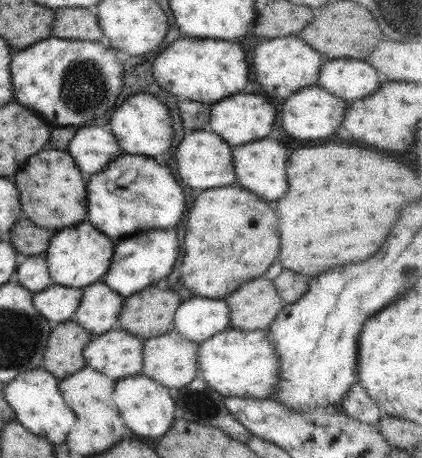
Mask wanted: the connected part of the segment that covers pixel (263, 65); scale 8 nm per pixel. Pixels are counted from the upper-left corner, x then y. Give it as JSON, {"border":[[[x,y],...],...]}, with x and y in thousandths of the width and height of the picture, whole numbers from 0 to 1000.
{"border":[[[685,76],[614,96],[600,109],[600,127],[592,133],[592,153],[614,192],[633,210],[661,210],[673,216],[718,188],[749,183],[756,144],[761,144],[761,122],[746,109],[737,109],[727,96],[718,96],[718,87],[704,87]]]}

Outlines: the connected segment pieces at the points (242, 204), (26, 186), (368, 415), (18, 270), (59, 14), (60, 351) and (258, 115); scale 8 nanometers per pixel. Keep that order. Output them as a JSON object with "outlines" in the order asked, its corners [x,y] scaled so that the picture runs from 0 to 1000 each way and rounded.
{"outlines":[[[[566,404],[491,410],[467,432],[448,432],[424,607],[457,646],[531,653],[581,614],[618,605],[652,568],[661,550],[656,476],[618,437]]],[[[102,328],[83,341],[69,341],[55,367],[31,384],[31,402],[45,419],[50,463],[92,498],[140,502],[204,480],[201,402],[166,336],[140,328]]],[[[846,834],[832,841],[803,882],[810,895],[827,913],[839,913],[865,926],[891,928],[898,917],[898,900],[893,886],[870,869],[870,860],[860,856],[855,843],[846,843]]],[[[102,557],[59,563],[50,576],[36,583],[31,598],[28,614],[76,642],[107,633],[107,627],[121,620],[109,594],[109,572],[97,559]]],[[[135,17],[130,48],[121,61],[121,79],[159,87],[235,90],[239,63],[230,55],[230,37],[204,17]]],[[[173,697],[135,707],[130,716],[118,718],[100,773],[97,803],[121,812],[121,821],[130,825],[149,825],[168,812],[185,812],[199,801],[197,758],[218,736]]],[[[571,201],[536,210],[514,227],[505,227],[493,255],[498,286],[521,297],[545,321],[564,321],[597,306],[628,301],[642,288],[656,258],[647,229],[628,223],[618,210],[609,214],[600,205],[571,205]]]]}

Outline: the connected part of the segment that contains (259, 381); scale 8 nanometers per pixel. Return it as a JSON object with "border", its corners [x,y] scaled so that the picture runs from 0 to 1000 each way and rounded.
{"border":[[[533,718],[469,749],[467,814],[483,836],[528,867],[633,871],[659,832],[656,777],[628,721]]]}

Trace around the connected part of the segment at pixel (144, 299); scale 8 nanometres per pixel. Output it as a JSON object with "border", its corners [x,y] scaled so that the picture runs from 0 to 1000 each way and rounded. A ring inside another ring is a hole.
{"border":[[[353,622],[289,655],[275,712],[336,745],[410,721],[408,699],[427,655],[410,638],[386,638]]]}

